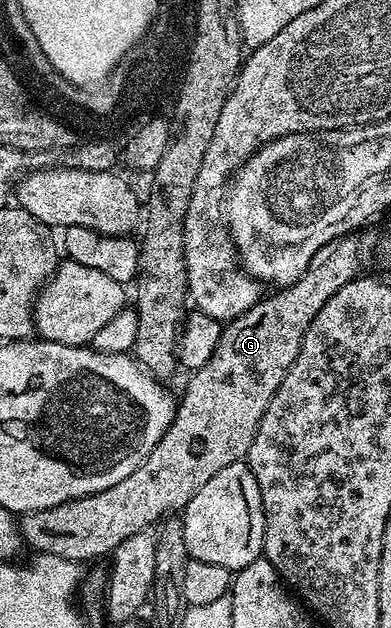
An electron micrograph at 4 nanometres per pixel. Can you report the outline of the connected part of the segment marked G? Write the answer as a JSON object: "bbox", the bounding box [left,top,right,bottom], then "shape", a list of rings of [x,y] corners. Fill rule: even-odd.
{"bbox":[19,229,374,561],"shape":[[[360,229],[355,233],[342,236],[341,239],[335,239],[326,245],[322,245],[322,249],[318,249],[318,253],[314,253],[312,264],[308,266],[306,273],[302,273],[302,277],[298,277],[298,281],[294,281],[288,287],[273,290],[271,292],[273,295],[269,299],[268,296],[261,298],[260,302],[254,304],[250,309],[246,309],[246,313],[242,313],[237,319],[227,320],[226,326],[221,330],[218,345],[210,356],[210,361],[206,361],[206,365],[202,365],[202,369],[191,372],[187,376],[189,379],[188,384],[184,387],[184,399],[182,395],[182,398],[177,402],[176,415],[172,419],[172,424],[168,427],[168,432],[160,438],[158,445],[150,453],[150,457],[146,457],[146,461],[142,465],[138,465],[138,469],[134,469],[134,473],[130,473],[130,477],[118,481],[118,485],[110,485],[110,489],[102,489],[93,495],[87,495],[81,499],[71,499],[62,505],[54,505],[54,509],[31,511],[30,514],[23,516],[19,520],[19,525],[20,535],[23,537],[25,544],[29,548],[33,547],[33,552],[54,554],[55,557],[68,558],[75,561],[96,559],[99,555],[111,556],[115,548],[126,541],[128,537],[133,537],[139,531],[147,532],[152,527],[150,526],[151,523],[153,525],[159,524],[163,517],[169,516],[171,513],[183,512],[184,506],[194,497],[194,493],[198,493],[198,489],[202,489],[202,485],[206,485],[206,481],[210,481],[210,477],[215,477],[221,469],[226,469],[226,465],[234,465],[235,463],[247,460],[248,450],[254,441],[254,433],[258,433],[258,425],[274,397],[274,393],[278,393],[278,385],[282,385],[282,377],[286,377],[290,365],[294,365],[294,357],[298,357],[298,349],[302,345],[302,337],[306,337],[306,329],[310,329],[310,321],[314,321],[314,317],[318,317],[318,309],[322,309],[322,305],[326,305],[326,301],[330,301],[330,297],[334,297],[334,293],[338,293],[338,289],[342,289],[342,285],[346,285],[350,280],[357,278],[363,272],[360,270],[363,269],[364,262],[371,255],[373,258],[374,239],[372,243],[371,237],[366,232],[367,230]]]}

